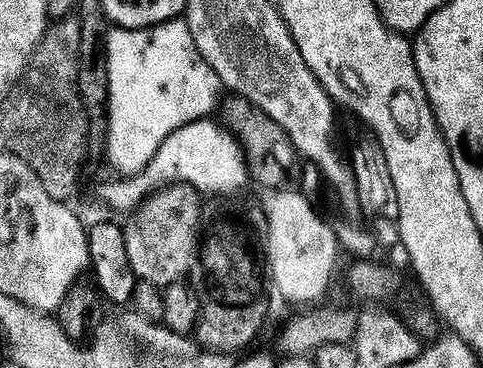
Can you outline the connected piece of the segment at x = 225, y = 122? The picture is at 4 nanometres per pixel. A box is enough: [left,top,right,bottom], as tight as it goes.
[218,96,302,192]

